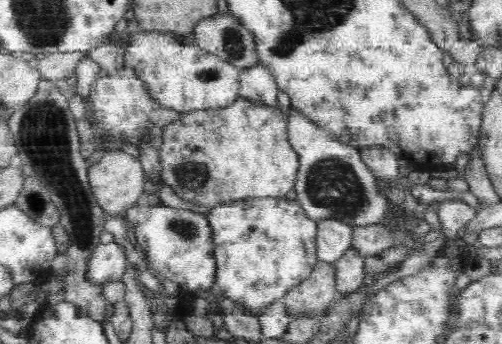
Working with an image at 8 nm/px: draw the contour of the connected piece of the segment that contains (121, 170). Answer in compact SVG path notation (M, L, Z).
M123 151L112 152L111 154L105 153L97 164L89 166L89 184L96 197L96 201L98 201L98 205L110 216L122 218L127 215L126 211L137 205L136 202L144 194L146 177L139 159Z

